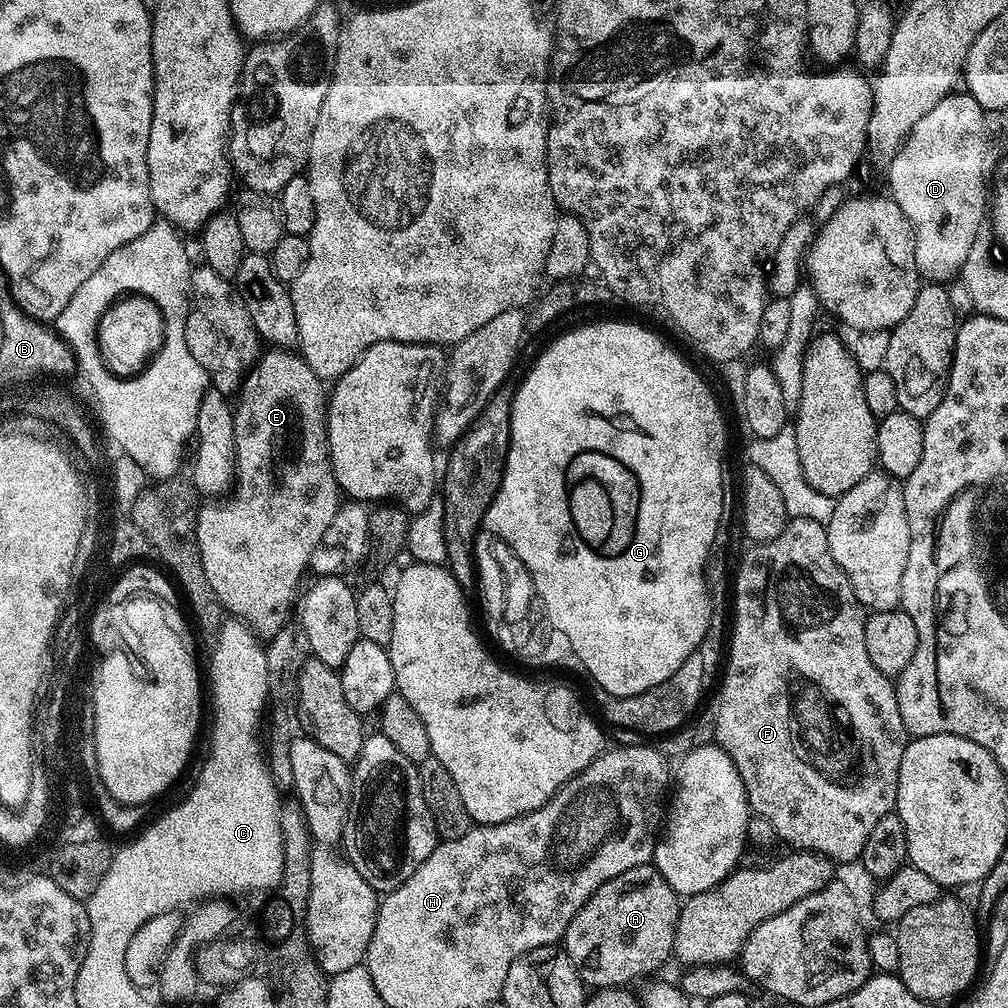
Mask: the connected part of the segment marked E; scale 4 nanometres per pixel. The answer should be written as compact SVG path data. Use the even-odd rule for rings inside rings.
M268 350L260 356L259 360L256 361L256 365L247 376L243 379L242 387L238 392L238 399L240 398L240 405L237 403L235 405L234 411L236 417L234 418L234 438L236 439L236 481L234 484L234 493L236 492L236 497L233 498L229 504L216 504L213 508L208 508L208 506L201 507L200 511L196 513L196 541L200 547L200 557L202 558L202 570L206 570L206 578L210 582L210 586L214 590L214 594L219 598L220 605L224 607L225 613L231 614L233 617L239 618L256 633L257 637L260 638L271 638L276 636L279 632L285 631L286 625L284 624L288 620L288 611L293 611L294 601L297 599L298 591L296 592L296 587L300 584L300 575L303 572L307 573L309 571L308 563L310 558L314 554L314 550L322 542L322 538L326 534L326 530L330 526L330 522L334 522L334 514L339 510L342 503L342 493L336 483L336 475L332 473L332 459L328 453L328 400L326 399L326 384L325 381L319 380L314 374L314 370L310 370L310 366L306 363L303 356L297 354L292 350Z

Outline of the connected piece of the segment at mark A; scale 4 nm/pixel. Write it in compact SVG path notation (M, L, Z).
M649 862L642 866L634 866L626 870L626 874L618 874L618 878L610 878L593 896L574 914L570 926L566 926L562 937L562 947L574 962L581 980L593 989L619 989L631 985L631 980L639 976L649 977L650 972L656 972L674 956L674 938L676 923L680 913L681 897L662 878L655 863Z

